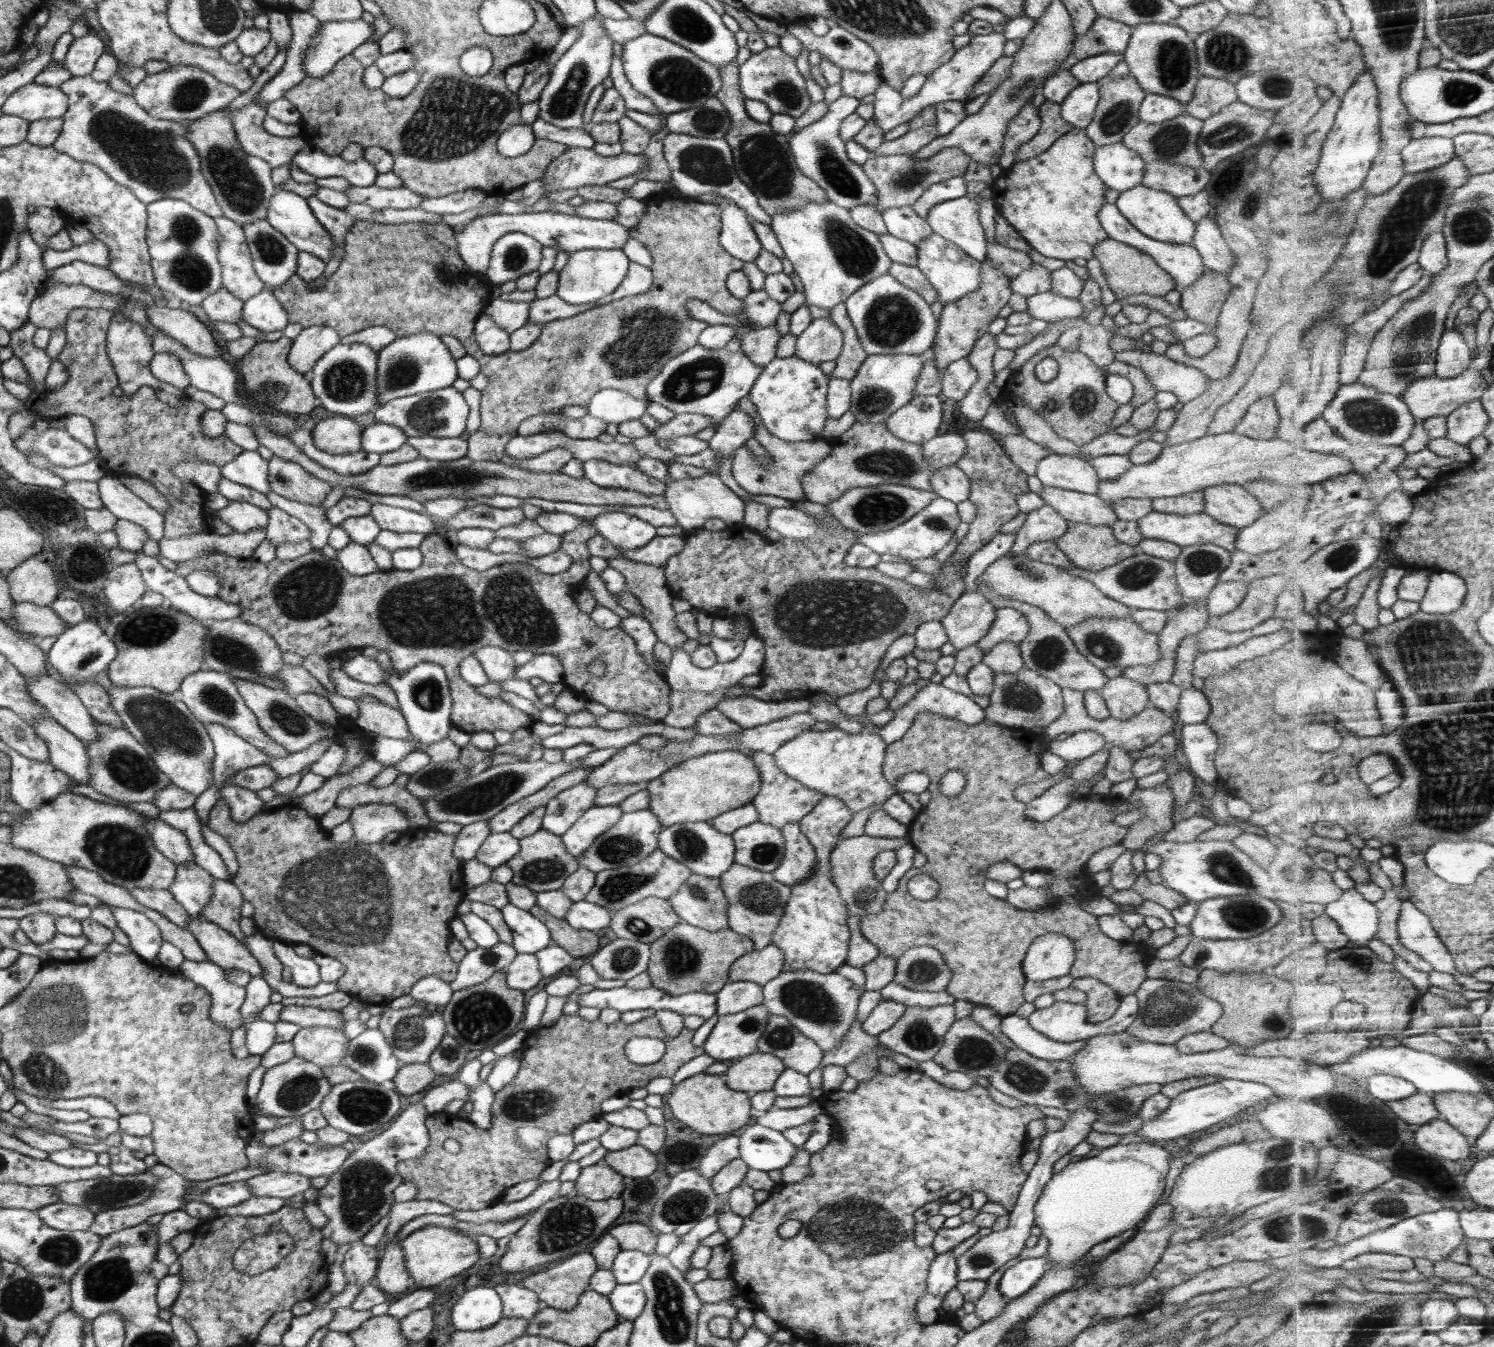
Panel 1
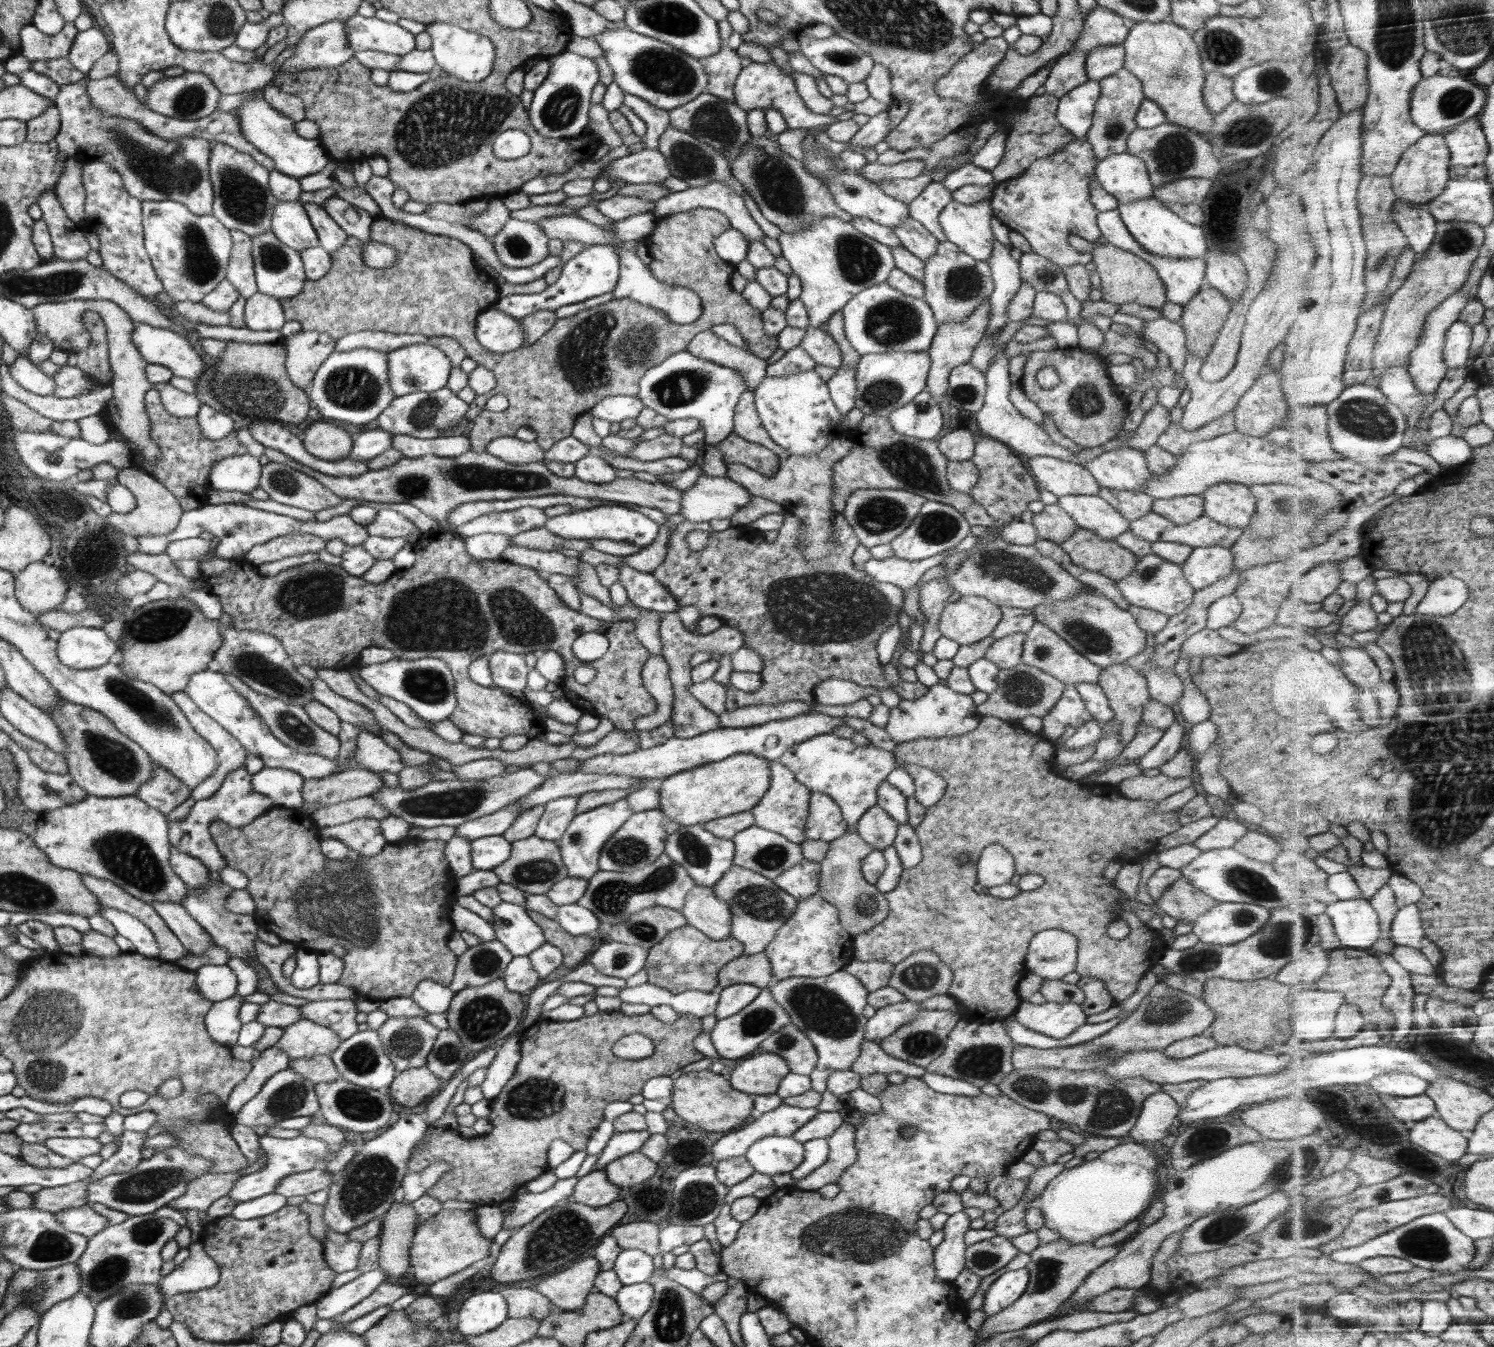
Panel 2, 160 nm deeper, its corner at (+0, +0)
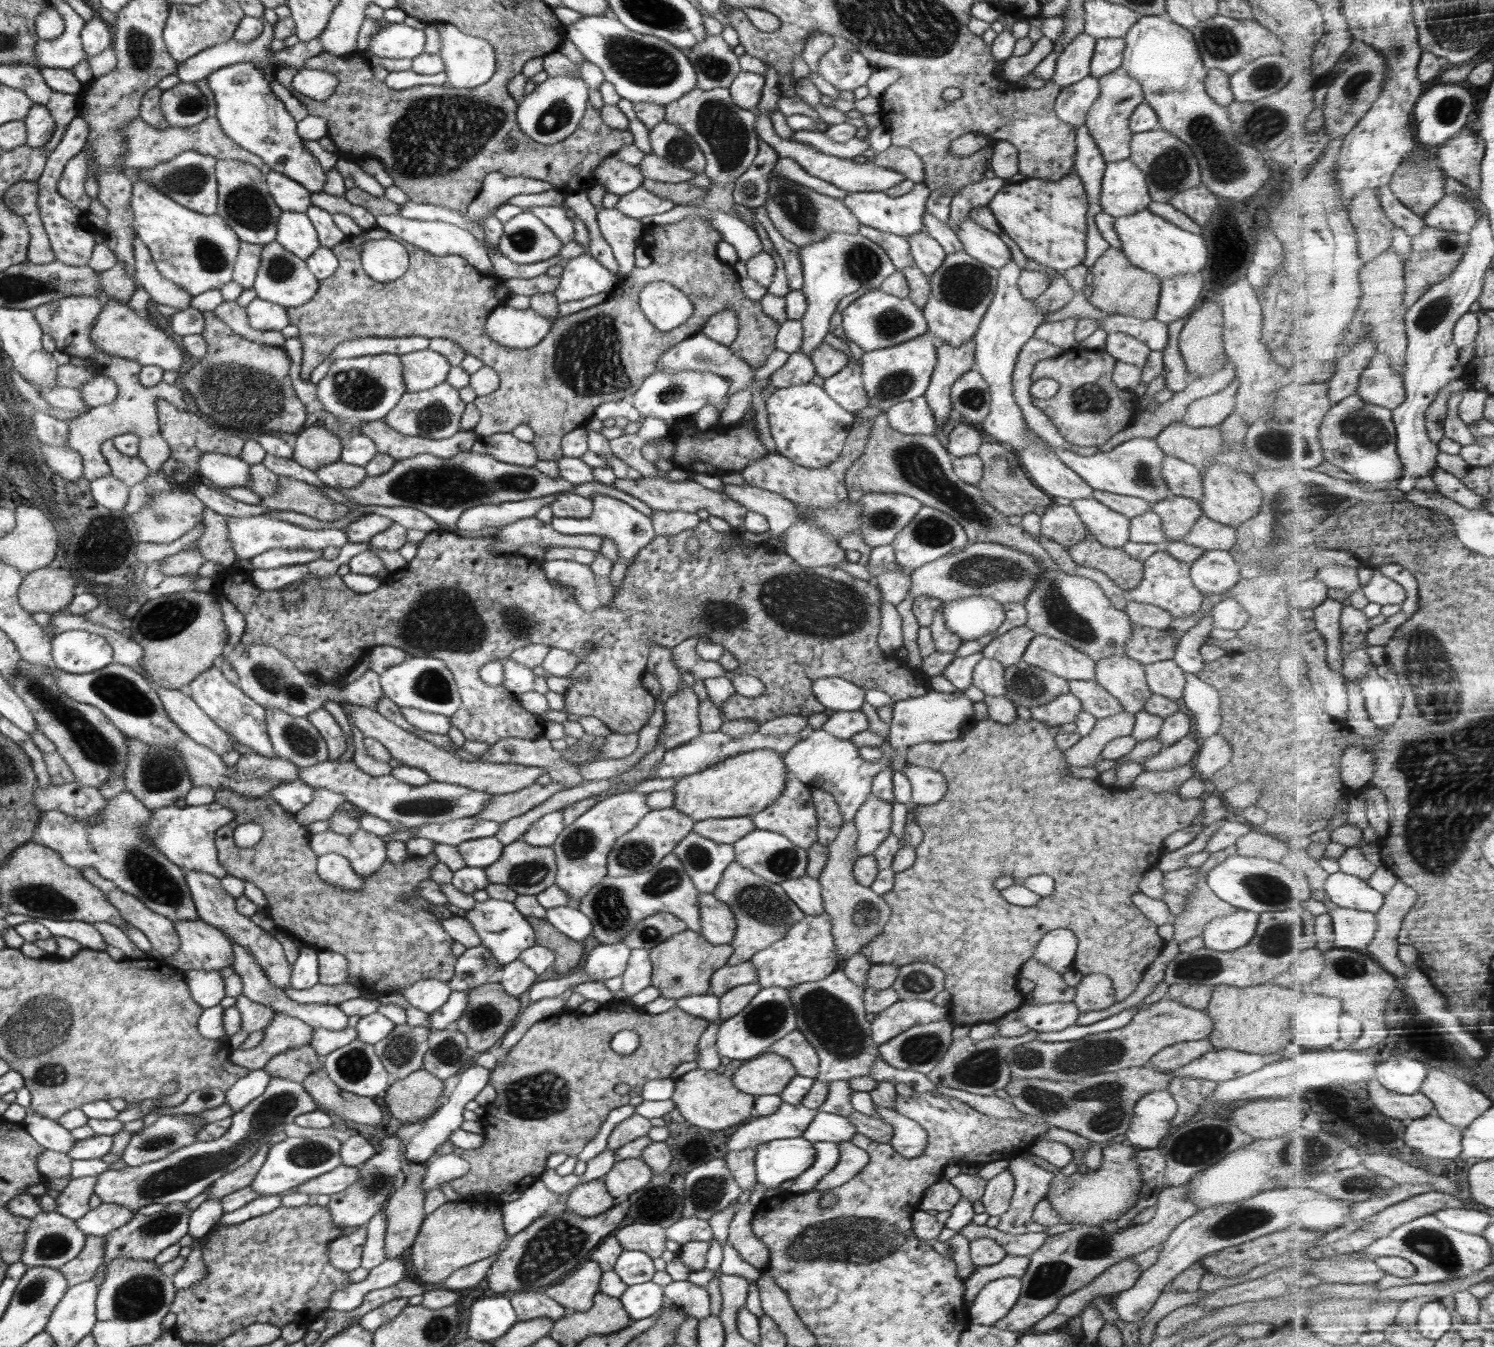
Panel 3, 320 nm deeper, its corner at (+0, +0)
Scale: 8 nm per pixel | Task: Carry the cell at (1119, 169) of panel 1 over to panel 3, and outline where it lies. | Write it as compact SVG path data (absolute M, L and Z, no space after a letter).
M1129 158L1108 162L1101 183L1099 205L1115 218L1140 212L1153 201L1145 174Z

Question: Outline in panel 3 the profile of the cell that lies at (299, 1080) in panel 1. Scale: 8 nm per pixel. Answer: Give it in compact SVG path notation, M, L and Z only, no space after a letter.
M272 1078L258 1098L231 1116L231 1125L220 1138L193 1142L160 1160L145 1162L134 1168L108 1169L97 1176L94 1194L102 1203L124 1206L134 1214L151 1204L188 1203L205 1192L218 1178L246 1164L260 1146L269 1148L271 1136L283 1130L284 1125L294 1122L296 1116L317 1109L320 1109L318 1104L305 1091L302 1083L286 1078Z

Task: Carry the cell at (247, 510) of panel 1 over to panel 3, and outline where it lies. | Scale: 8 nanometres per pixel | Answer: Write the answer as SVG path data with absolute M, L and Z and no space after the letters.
M266 515L244 516L244 518L242 516L224 516L224 520L226 520L228 536L238 561L250 561L253 556L258 556L273 548L324 550L328 547L340 548L350 541L346 529L308 530L295 524L281 522L276 518L269 518Z

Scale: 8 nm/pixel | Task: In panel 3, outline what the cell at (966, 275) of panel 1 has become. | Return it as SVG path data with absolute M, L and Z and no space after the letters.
M964 251L946 255L942 266L930 279L930 297L924 305L928 331L936 334L942 342L958 348L978 332L982 317L993 300L998 285L998 271L982 265Z

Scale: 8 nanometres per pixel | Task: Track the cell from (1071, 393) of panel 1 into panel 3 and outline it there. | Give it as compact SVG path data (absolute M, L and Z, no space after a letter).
M1081 346L1042 360L1034 366L1031 381L1053 378L1058 382L1059 389L1048 400L1032 396L1032 404L1047 414L1068 442L1078 446L1102 446L1114 434L1131 424L1137 415L1140 400L1131 390L1120 390L1112 382L1116 362L1105 350L1089 351Z

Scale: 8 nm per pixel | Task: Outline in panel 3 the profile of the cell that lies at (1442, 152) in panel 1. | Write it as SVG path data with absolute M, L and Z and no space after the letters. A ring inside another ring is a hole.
M1419 143L1411 157L1411 162L1401 165L1390 184L1396 196L1408 208L1411 208L1416 214L1421 214L1422 216L1427 216L1447 195L1447 176L1445 176L1446 172L1442 168L1440 151L1441 146L1426 146ZM1418 161L1422 161L1423 164L1417 166Z

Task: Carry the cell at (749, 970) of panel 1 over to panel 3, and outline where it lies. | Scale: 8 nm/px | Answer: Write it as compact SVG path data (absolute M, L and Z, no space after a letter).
M748 960L734 966L726 964L712 973L708 994L721 997L732 988L757 982L757 972L753 962Z

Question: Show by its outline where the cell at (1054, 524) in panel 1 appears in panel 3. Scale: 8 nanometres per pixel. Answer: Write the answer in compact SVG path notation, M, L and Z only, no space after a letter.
M1050 505L1040 517L1041 535L1061 544L1065 549L1082 542L1087 528L1072 506Z

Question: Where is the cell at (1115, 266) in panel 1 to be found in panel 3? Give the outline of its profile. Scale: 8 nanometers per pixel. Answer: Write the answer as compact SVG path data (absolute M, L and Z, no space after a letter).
M1108 248L1091 267L1092 296L1087 302L1110 315L1134 316L1142 320L1155 318L1158 307L1161 280L1130 263L1120 249Z

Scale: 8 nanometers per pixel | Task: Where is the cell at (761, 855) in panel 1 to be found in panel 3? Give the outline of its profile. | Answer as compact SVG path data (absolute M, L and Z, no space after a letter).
M755 828L732 846L738 864L770 882L780 884L782 881L796 880L806 874L807 851L795 846L782 834Z

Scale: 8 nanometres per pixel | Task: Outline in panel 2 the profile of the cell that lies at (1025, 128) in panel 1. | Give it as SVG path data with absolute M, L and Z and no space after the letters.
M1096 5L1083 20L1083 28L1074 49L1091 51L1097 46L1116 46L1125 42L1126 36L1137 23L1122 15Z

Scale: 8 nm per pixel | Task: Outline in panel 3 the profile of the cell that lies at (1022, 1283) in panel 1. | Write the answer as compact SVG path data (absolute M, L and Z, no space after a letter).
M1006 1275L991 1280L976 1295L970 1306L970 1322L974 1325L994 1326L1002 1321L1018 1302L1021 1278Z

